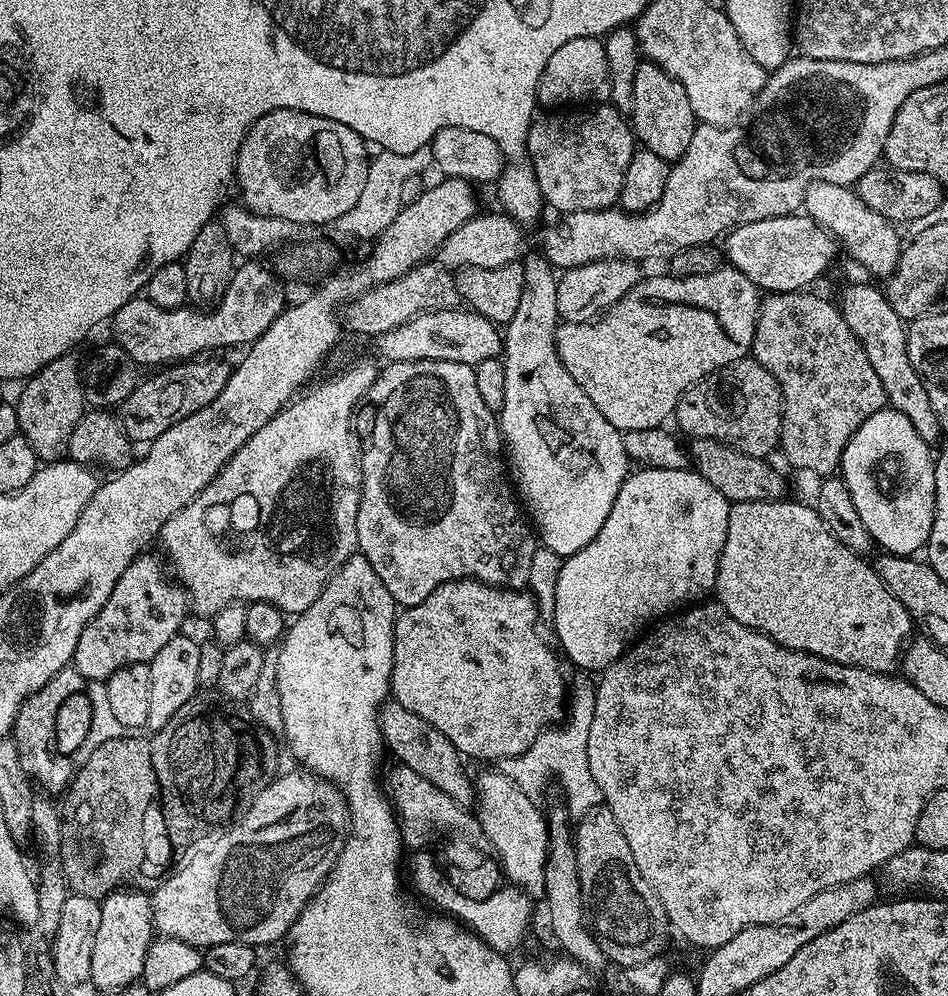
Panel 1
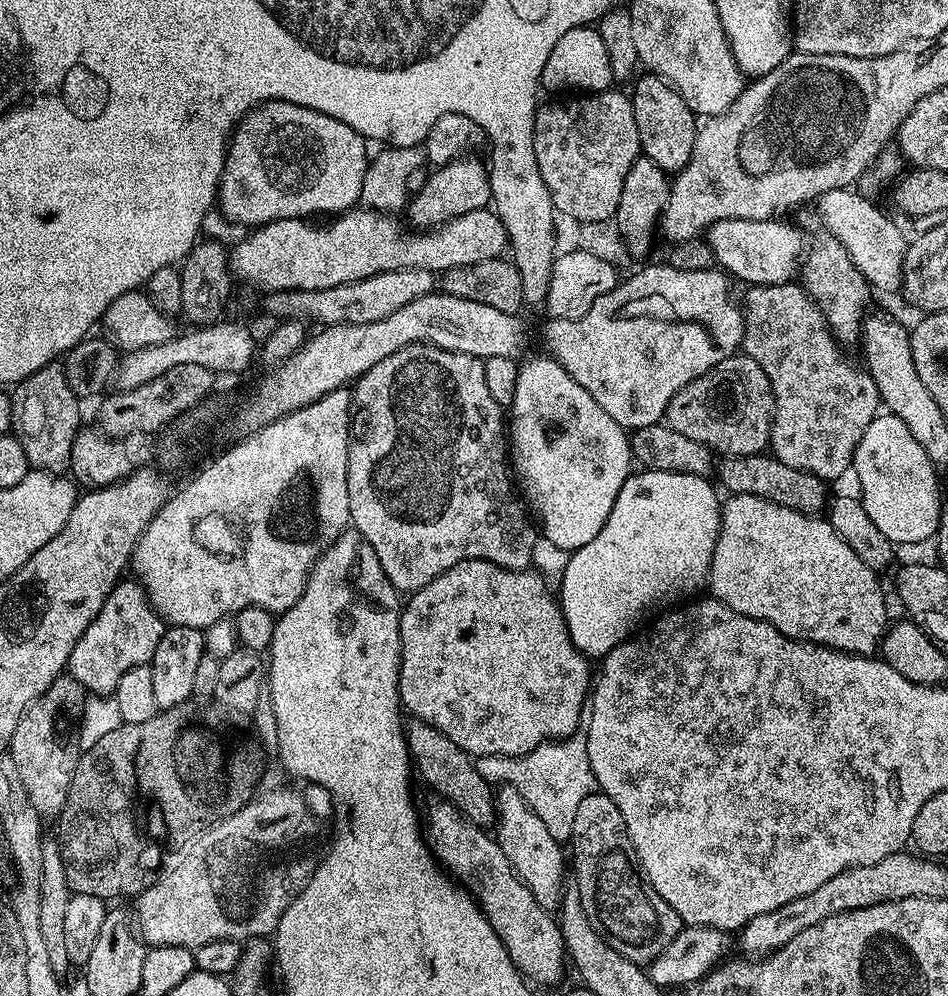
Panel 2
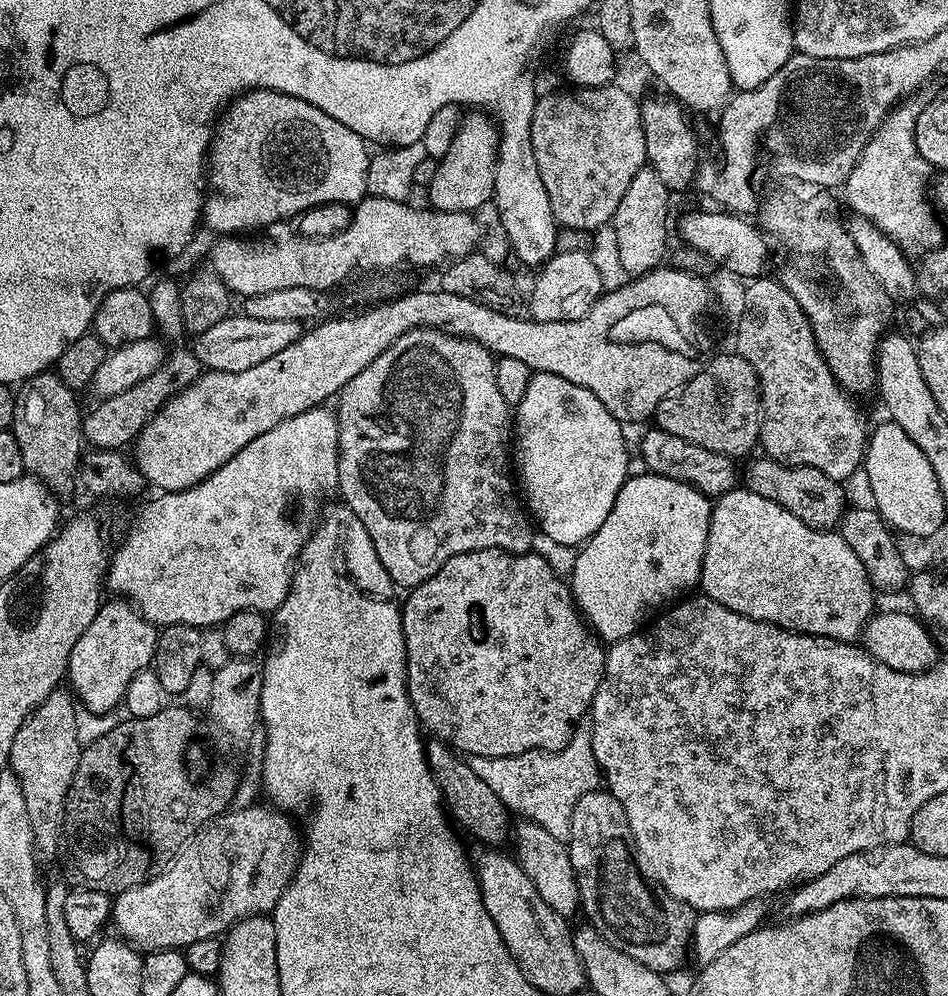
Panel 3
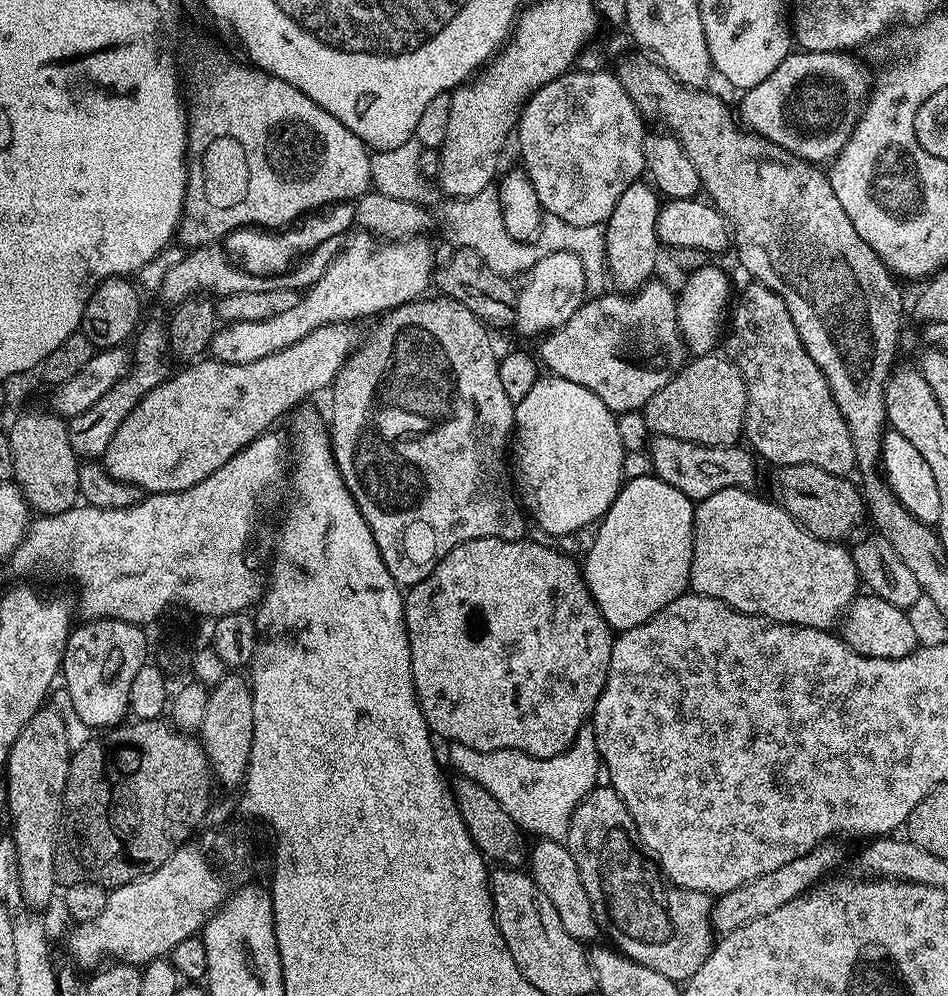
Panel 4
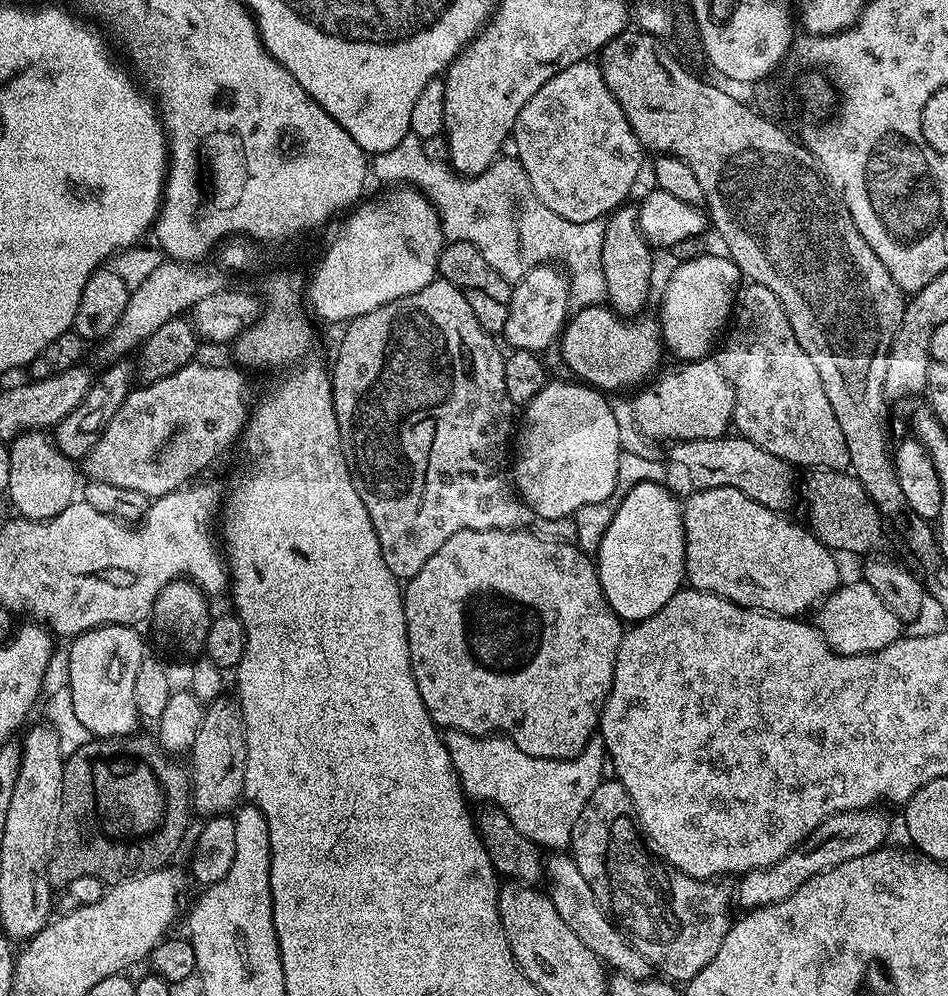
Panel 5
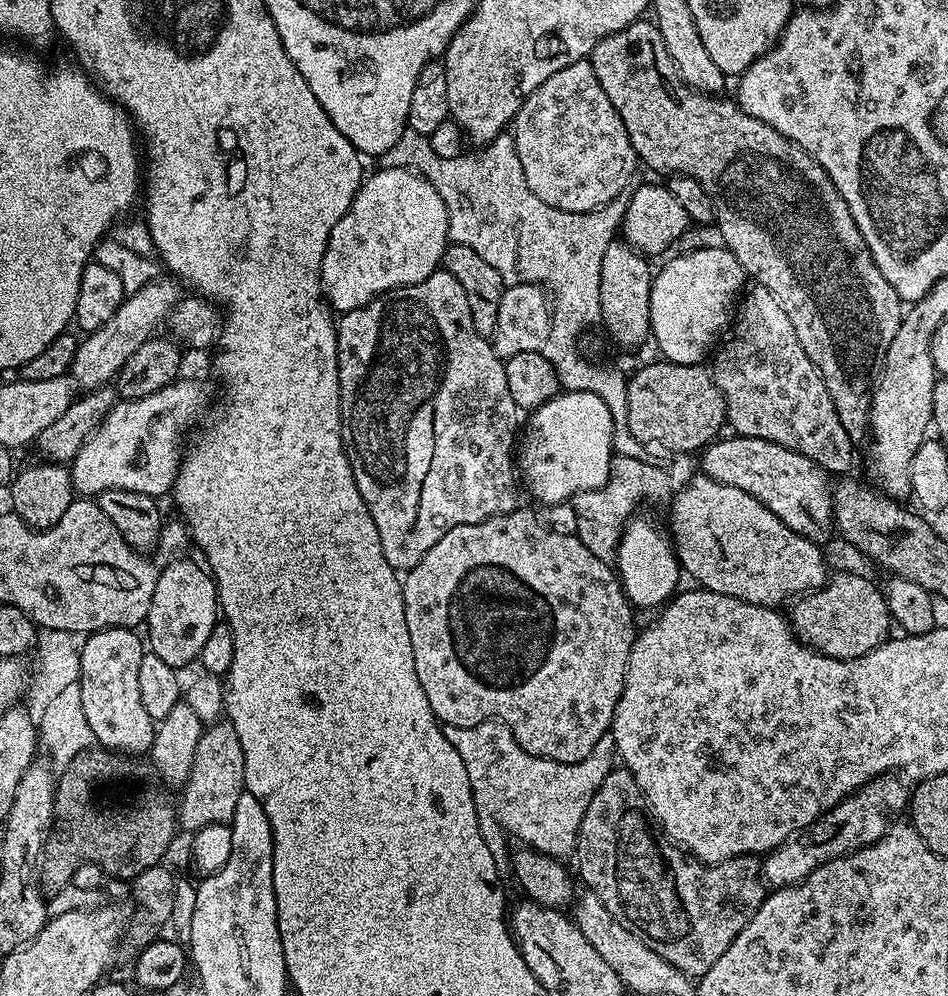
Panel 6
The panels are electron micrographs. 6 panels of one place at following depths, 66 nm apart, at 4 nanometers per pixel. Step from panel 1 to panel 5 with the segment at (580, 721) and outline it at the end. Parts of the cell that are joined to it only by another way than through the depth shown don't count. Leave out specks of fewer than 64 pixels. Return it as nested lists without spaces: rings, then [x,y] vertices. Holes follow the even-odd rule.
[[[449,728],[443,733],[443,738],[452,764],[460,775],[460,787],[464,789],[465,797],[477,796],[478,799],[484,800],[480,802],[491,802],[495,807],[501,808],[522,835],[530,838],[535,844],[539,844],[544,850],[564,850],[571,845],[574,826],[590,794],[594,794],[594,790],[606,776],[604,740],[599,734],[593,734],[583,750],[570,760],[534,758],[503,734],[471,736],[462,730]]]

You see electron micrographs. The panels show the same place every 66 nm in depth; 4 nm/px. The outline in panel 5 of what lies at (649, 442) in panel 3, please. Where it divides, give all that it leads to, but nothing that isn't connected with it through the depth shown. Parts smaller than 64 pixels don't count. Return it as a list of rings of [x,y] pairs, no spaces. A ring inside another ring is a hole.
[[[730,434],[718,439],[675,441],[669,448],[671,460],[686,470],[697,489],[738,489],[752,501],[779,512],[794,498],[793,465],[744,437]]]

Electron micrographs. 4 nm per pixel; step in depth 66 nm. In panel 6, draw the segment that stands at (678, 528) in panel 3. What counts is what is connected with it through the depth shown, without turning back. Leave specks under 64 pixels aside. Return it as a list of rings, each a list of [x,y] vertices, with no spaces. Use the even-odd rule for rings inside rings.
[[[633,517],[626,525],[617,544],[614,562],[628,601],[635,607],[667,603],[677,591],[682,569],[671,537],[650,520]]]

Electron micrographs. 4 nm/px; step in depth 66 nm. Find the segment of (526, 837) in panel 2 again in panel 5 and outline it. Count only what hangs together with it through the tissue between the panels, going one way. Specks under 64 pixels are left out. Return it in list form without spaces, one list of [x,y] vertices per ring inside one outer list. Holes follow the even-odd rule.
[[[552,854],[547,857],[544,874],[546,877],[547,894],[554,902],[554,910],[558,910],[558,918],[578,934],[578,938],[600,959],[600,963],[615,973],[629,976],[635,980],[647,980],[653,975],[654,969],[647,958],[636,949],[635,943],[613,921],[607,912],[596,903],[594,890],[590,890],[590,882],[582,878],[582,870],[572,861],[571,855]]]

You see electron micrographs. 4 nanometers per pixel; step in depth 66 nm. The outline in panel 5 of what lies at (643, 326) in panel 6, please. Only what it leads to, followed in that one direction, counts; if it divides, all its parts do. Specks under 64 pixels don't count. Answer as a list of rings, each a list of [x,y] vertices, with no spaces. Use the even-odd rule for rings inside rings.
[[[621,206],[604,220],[604,237],[602,238],[602,275],[606,278],[606,304],[618,316],[635,318],[645,311],[644,303],[648,300],[648,291],[652,288],[653,249],[644,239],[640,229],[640,214],[635,207]]]

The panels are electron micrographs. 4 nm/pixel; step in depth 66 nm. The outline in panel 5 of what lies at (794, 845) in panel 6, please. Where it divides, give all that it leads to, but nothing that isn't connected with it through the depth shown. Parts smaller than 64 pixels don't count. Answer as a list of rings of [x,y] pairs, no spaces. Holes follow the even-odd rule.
[[[875,807],[861,808],[859,812],[840,812],[837,816],[826,818],[797,848],[793,848],[769,868],[755,868],[739,877],[740,886],[734,890],[735,899],[741,909],[765,908],[782,902],[794,894],[810,878],[850,862],[850,858],[862,858],[885,843],[888,836],[888,820]]]

